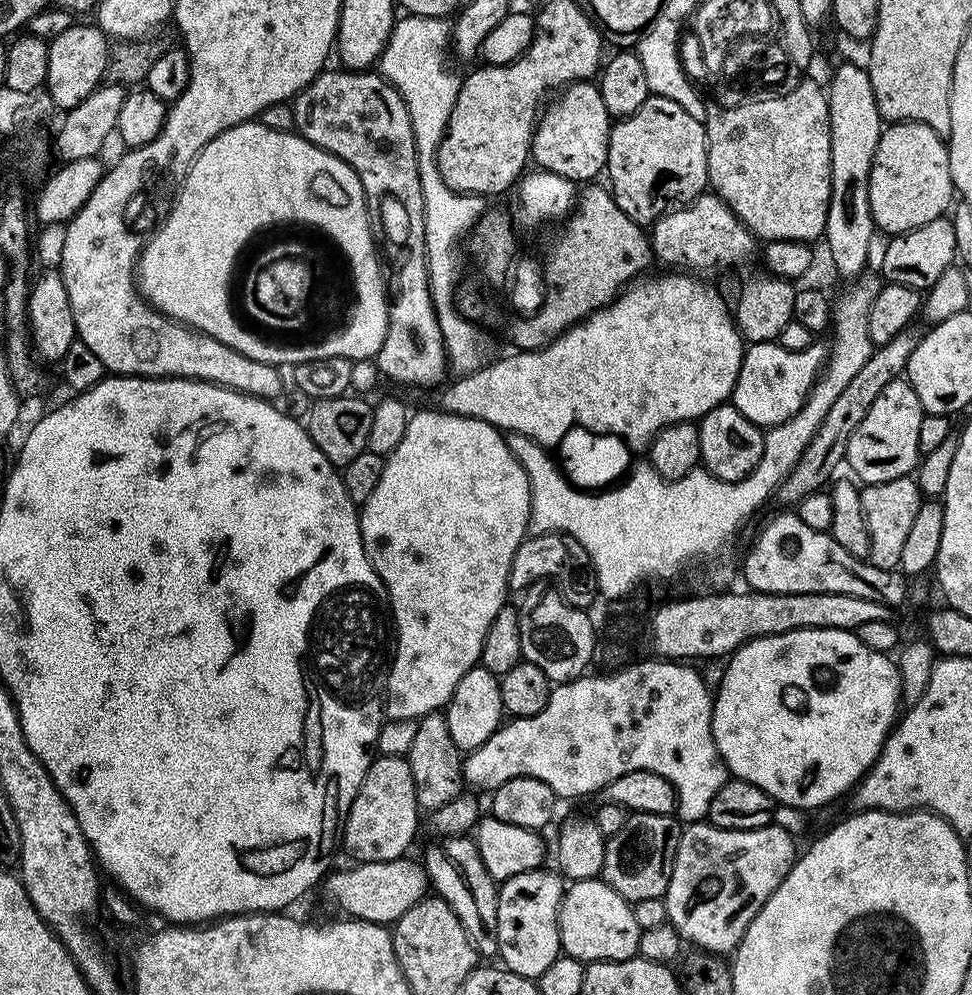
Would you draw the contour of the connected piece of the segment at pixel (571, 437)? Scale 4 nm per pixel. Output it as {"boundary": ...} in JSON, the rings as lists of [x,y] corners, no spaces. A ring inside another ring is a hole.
{"boundary":[[[571,428],[554,452],[555,466],[562,481],[576,496],[612,496],[612,492],[620,492],[620,488],[628,488],[632,484],[632,476],[636,476],[636,462],[633,449],[628,447],[625,440],[619,440],[610,434],[598,434],[585,428]]]}

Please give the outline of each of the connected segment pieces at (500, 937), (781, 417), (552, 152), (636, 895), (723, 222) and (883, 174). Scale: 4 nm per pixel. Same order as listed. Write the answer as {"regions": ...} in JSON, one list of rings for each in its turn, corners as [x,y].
{"regions":[[[[555,871],[523,872],[514,878],[503,881],[499,885],[498,898],[498,930],[496,946],[503,967],[509,972],[539,978],[561,955],[560,931],[558,930],[558,914],[560,899],[564,897],[565,881]]],[[[778,342],[749,343],[744,350],[742,366],[730,402],[746,414],[762,430],[786,422],[806,402],[808,391],[816,383],[818,373],[826,363],[826,348],[814,342],[806,350],[786,350]]],[[[592,82],[569,84],[557,96],[560,97],[549,108],[547,105],[539,113],[536,130],[532,133],[531,159],[534,164],[536,160],[537,169],[564,176],[567,180],[595,181],[608,163],[610,117],[606,102],[602,102],[600,89]]],[[[631,813],[622,830],[607,837],[602,878],[629,902],[667,897],[681,831],[681,821],[675,815]]],[[[706,192],[706,194],[692,201],[688,206],[666,213],[650,228],[650,248],[666,264],[680,266],[682,270],[692,272],[714,272],[717,269],[724,272],[734,270],[751,258],[756,246],[755,237],[735,214],[720,200],[719,196]]],[[[913,120],[889,123],[878,138],[873,156],[868,201],[873,225],[887,234],[903,234],[926,222],[941,219],[954,204],[945,137]]]]}

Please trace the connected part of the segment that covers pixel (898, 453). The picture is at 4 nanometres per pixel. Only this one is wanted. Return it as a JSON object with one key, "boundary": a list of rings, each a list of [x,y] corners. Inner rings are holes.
{"boundary":[[[894,379],[882,387],[881,393],[866,411],[862,422],[859,422],[850,434],[846,464],[852,467],[851,475],[861,485],[890,482],[894,478],[912,476],[922,459],[918,429],[922,427],[924,415],[926,413],[918,402],[918,394],[914,394],[907,379]]]}

